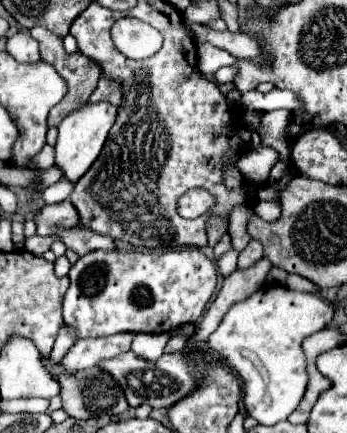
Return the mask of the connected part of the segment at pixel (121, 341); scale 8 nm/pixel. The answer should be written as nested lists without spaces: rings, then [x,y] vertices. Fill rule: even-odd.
[[[133,334],[77,340],[67,352],[67,356],[61,360],[61,368],[67,374],[79,372],[83,368],[91,368],[103,358],[113,358],[121,352],[127,352],[131,346],[131,340],[133,340]]]

